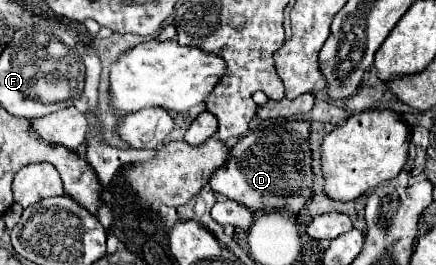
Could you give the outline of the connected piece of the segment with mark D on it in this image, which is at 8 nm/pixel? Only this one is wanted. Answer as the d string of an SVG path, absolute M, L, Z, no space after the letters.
M289 121L241 137L229 151L225 165L209 177L209 185L215 193L221 193L245 207L257 209L275 209L287 207L301 211L311 197L313 173L311 173L311 151L309 151L309 123L307 121Z

